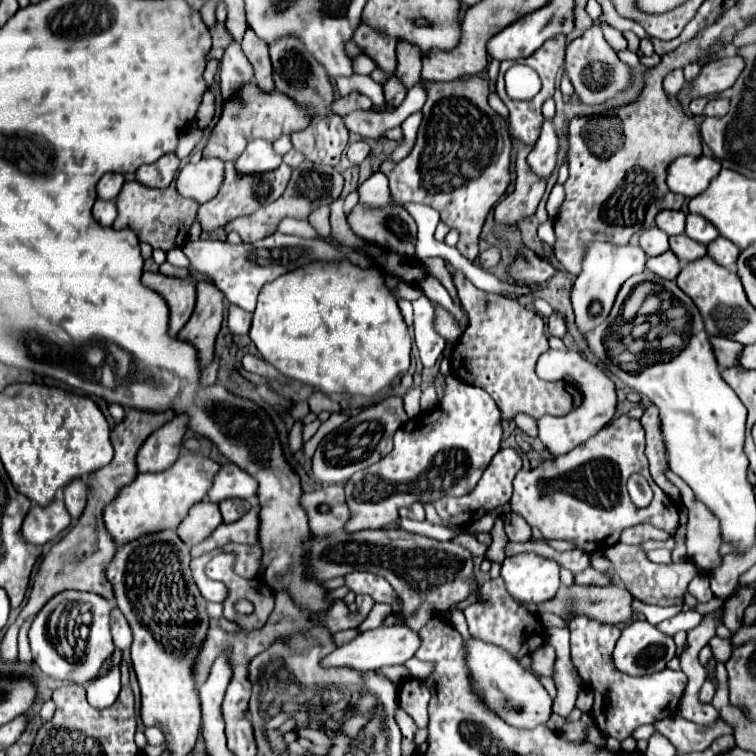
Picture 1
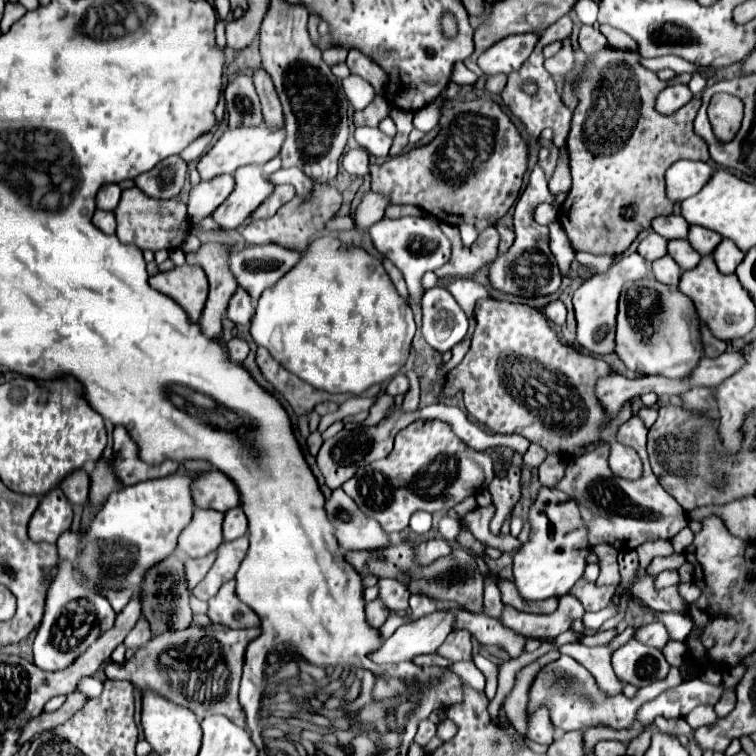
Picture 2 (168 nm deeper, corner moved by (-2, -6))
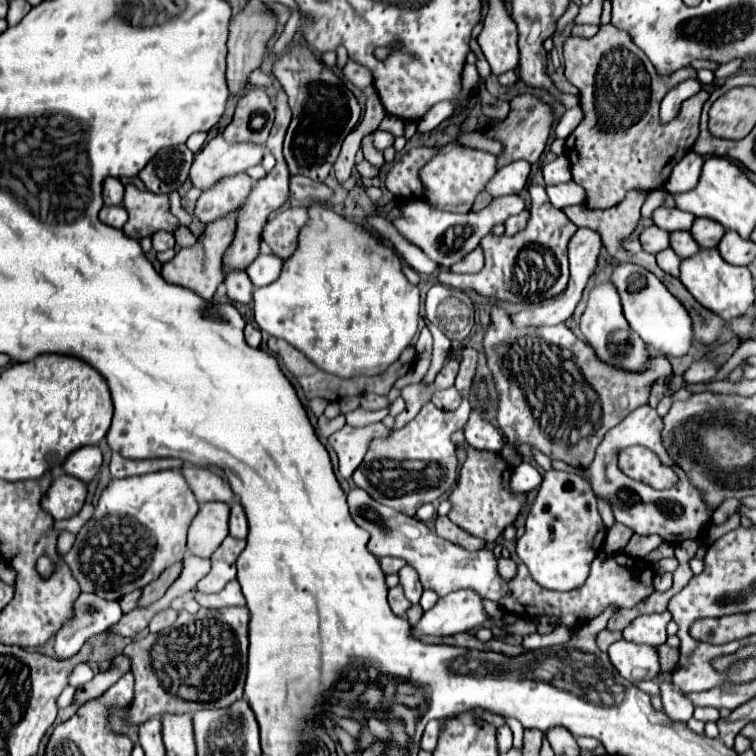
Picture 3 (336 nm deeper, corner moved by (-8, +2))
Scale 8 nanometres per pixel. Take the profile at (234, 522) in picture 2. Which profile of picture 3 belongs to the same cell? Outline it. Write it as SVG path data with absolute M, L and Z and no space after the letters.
M234 502L230 510L230 534L234 538L246 538L248 534L248 520L240 502Z

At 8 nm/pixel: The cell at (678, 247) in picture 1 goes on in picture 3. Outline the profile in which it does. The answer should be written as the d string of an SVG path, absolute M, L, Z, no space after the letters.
M672 232L670 234L670 246L680 258L690 258L700 250L700 246L696 244L696 240L692 238L690 232Z

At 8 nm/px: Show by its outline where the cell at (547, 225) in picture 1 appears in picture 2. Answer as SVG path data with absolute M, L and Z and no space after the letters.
M576 252L576 260L583 266L593 269L596 273L603 273L615 261L614 255L596 256L588 252Z

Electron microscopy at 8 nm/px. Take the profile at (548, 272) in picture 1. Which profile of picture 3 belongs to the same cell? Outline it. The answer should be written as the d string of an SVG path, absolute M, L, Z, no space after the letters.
M530 184L530 218L526 228L516 236L484 236L480 246L484 248L486 264L478 274L454 274L440 272L438 280L458 290L476 290L484 296L496 296L518 304L536 304L546 298L558 296L568 284L568 252L566 244L576 226L554 208L546 196L544 186Z

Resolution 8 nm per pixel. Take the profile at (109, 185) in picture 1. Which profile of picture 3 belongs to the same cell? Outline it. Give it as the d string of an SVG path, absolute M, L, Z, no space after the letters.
M118 178L104 180L104 204L120 204L124 198L124 186Z

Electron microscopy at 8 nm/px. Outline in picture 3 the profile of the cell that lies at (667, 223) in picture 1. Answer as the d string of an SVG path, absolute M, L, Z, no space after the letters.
M660 206L658 210L654 210L652 220L656 226L660 226L666 232L674 232L674 230L690 230L694 216L690 212L678 210L678 208L668 208L668 206Z

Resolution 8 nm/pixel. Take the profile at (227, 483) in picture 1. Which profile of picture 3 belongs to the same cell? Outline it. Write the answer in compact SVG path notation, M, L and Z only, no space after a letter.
M184 466L182 468L184 478L188 480L194 496L198 502L230 502L234 498L234 492L226 478L210 472L202 466Z

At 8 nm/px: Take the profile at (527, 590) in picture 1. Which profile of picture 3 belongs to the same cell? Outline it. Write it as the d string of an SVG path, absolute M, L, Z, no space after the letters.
M544 472L540 490L526 518L526 532L516 540L516 554L528 566L532 578L550 590L572 590L588 578L588 570L604 544L606 528L596 508L590 484L570 472Z

